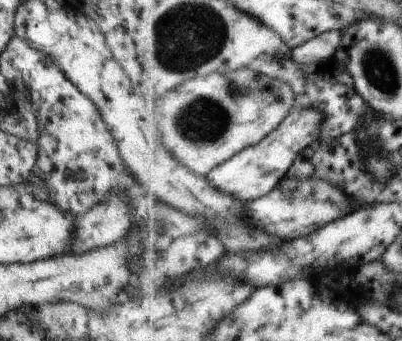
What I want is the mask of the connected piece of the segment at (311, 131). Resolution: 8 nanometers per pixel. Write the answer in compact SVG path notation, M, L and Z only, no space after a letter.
M297 107L287 117L277 131L267 136L261 143L248 147L233 159L216 167L209 175L209 179L229 195L235 195L243 201L255 201L269 195L287 176L295 160L308 147L318 146L325 121L323 111L317 109L300 109Z

